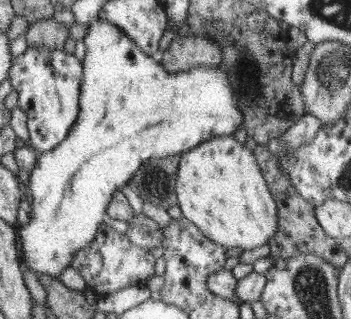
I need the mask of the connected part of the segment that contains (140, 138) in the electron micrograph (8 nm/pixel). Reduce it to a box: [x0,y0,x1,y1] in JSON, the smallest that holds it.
[18,18,244,278]

